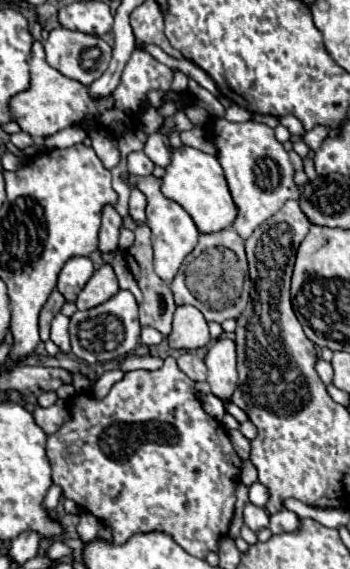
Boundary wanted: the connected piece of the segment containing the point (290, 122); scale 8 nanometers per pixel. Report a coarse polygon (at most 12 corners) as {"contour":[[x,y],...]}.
{"contour":[[294,115],[280,117],[280,123],[292,133],[302,137],[306,131]]}

